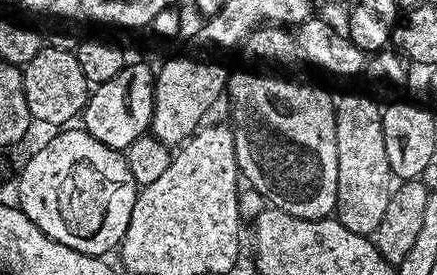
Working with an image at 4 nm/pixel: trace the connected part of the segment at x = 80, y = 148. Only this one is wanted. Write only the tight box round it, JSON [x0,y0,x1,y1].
[17,126,140,257]

